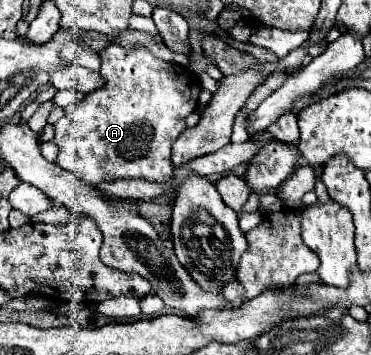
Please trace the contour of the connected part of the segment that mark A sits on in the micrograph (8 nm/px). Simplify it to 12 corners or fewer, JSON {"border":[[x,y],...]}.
{"border":[[138,47],[64,109],[56,163],[172,191],[200,79]]}

